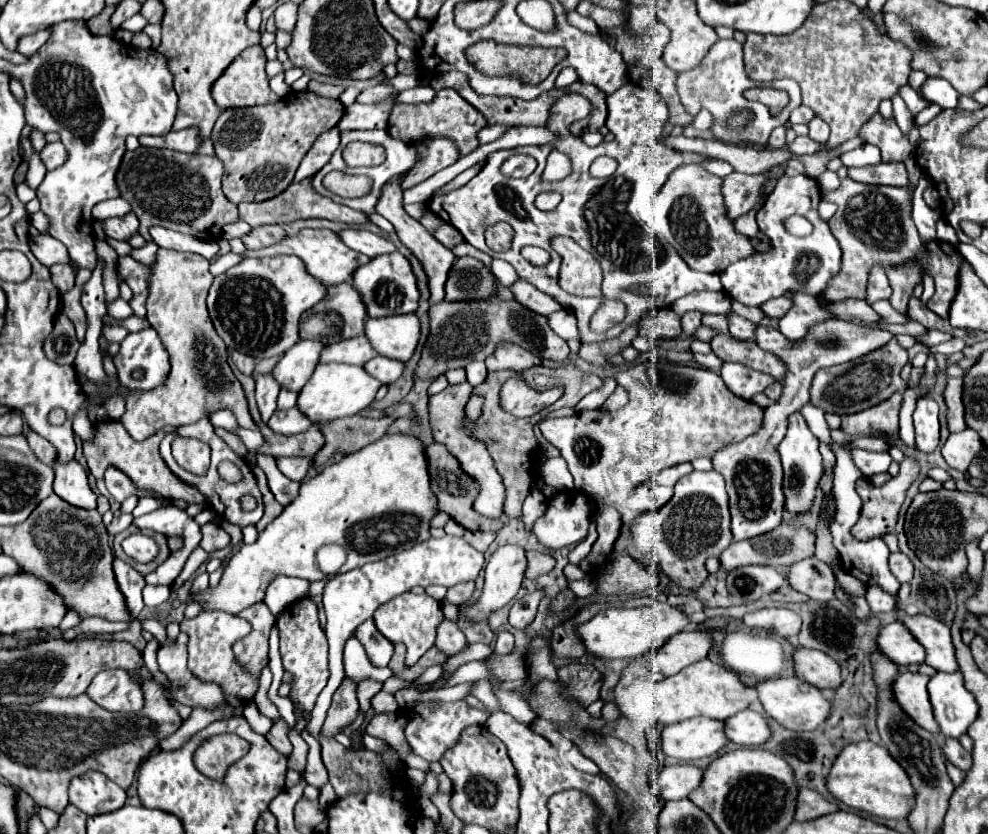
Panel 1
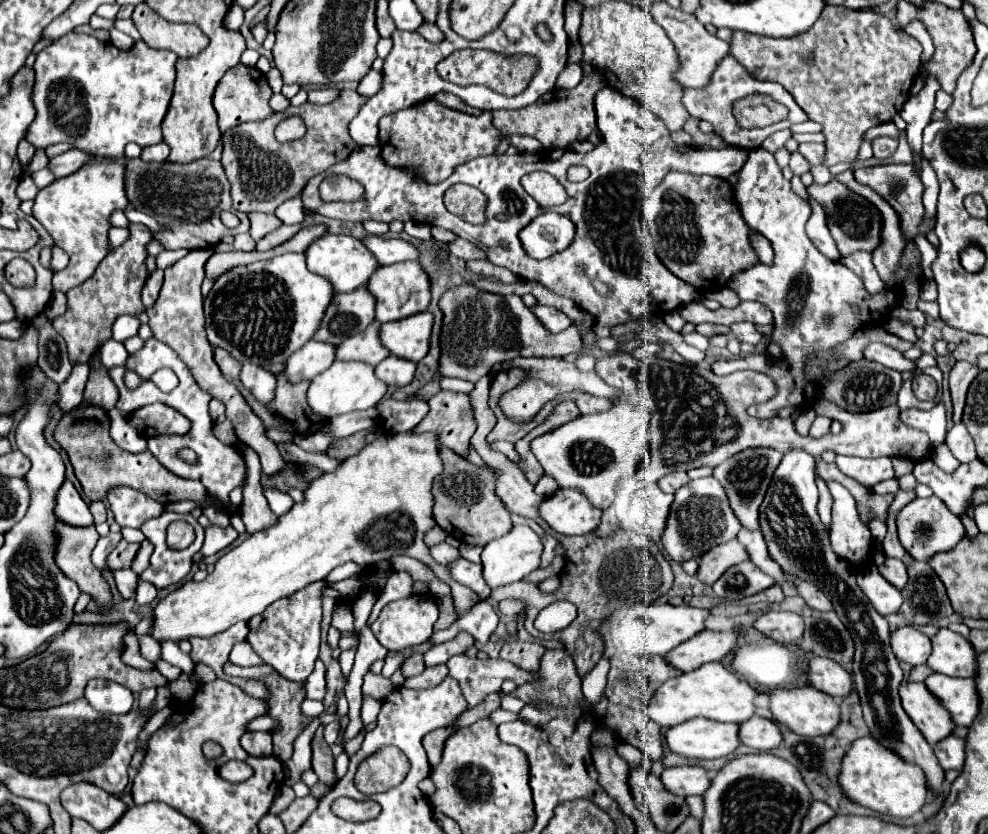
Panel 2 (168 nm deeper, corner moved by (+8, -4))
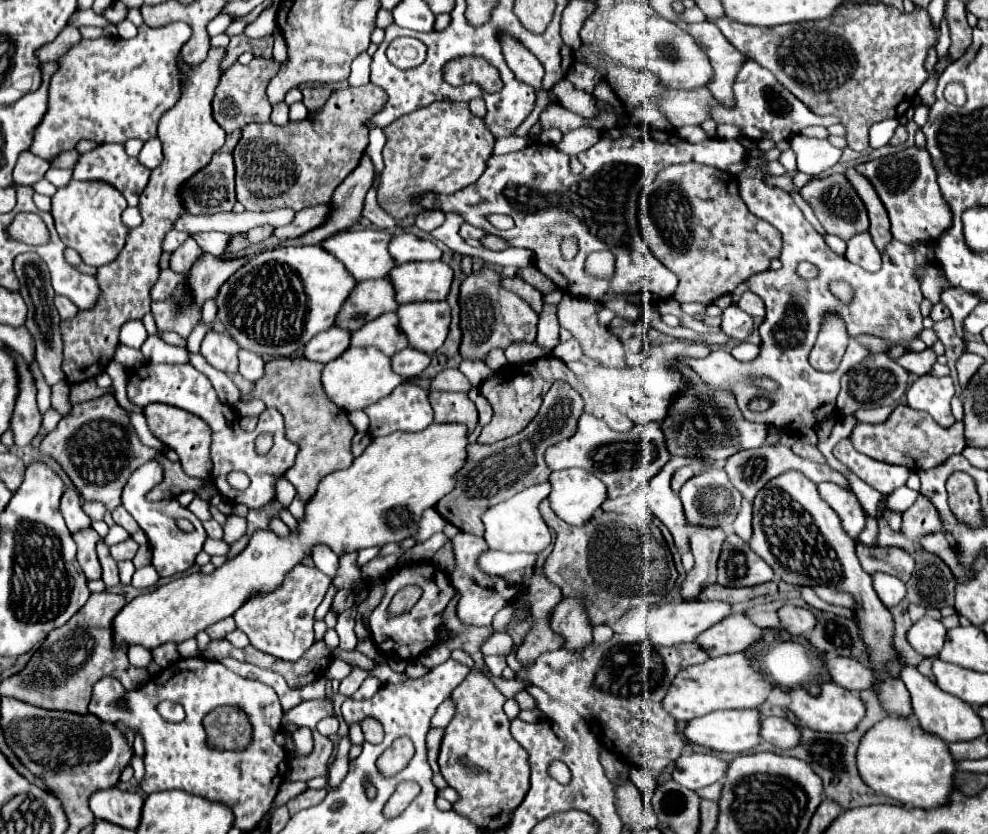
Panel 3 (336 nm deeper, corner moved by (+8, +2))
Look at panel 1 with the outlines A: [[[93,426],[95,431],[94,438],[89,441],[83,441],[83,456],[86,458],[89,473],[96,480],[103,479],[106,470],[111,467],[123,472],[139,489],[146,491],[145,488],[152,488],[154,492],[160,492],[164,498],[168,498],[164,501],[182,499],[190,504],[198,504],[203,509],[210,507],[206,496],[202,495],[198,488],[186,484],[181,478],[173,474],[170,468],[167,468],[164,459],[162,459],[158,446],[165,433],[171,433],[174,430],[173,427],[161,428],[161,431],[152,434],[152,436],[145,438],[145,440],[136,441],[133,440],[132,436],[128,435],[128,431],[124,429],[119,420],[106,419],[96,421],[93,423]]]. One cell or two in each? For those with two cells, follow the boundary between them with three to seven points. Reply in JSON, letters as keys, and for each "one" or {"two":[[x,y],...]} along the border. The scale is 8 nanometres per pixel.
{"A":"one"}

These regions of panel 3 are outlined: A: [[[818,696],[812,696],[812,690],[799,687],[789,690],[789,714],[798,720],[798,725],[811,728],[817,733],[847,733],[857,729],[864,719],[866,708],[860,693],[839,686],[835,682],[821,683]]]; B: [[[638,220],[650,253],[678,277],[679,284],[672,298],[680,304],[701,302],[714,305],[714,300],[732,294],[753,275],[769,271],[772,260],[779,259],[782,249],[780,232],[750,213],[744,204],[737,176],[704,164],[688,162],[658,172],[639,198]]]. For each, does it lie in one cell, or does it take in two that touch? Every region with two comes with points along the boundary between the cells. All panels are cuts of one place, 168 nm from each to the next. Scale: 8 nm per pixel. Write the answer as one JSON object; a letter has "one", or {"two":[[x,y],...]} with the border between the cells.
{"A":"one","B":"one"}

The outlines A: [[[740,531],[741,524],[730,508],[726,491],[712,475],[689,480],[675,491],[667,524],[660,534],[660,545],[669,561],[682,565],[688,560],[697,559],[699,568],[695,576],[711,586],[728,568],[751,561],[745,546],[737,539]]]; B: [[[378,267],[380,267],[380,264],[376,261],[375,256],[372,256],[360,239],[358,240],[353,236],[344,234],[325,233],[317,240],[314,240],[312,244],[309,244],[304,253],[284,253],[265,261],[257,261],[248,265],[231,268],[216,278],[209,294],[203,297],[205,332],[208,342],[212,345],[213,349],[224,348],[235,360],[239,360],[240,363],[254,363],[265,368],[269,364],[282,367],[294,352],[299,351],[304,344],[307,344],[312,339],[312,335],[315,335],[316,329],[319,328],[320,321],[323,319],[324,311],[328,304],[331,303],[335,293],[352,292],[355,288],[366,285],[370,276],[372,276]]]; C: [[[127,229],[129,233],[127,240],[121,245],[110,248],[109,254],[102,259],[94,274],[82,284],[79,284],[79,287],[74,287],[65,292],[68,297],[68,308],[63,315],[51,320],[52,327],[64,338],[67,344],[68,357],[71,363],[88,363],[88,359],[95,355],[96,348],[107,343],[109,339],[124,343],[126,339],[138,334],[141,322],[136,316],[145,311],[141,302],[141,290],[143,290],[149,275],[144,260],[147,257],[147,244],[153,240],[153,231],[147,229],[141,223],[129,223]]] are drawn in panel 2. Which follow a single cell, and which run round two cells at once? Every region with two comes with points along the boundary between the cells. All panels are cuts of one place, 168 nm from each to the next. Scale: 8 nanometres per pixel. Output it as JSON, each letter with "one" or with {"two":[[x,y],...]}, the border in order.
{"A":{"two":[[736,538],[733,537],[711,547],[698,560]]},"B":{"two":[[303,253],[307,268],[321,275],[335,292]]},"C":{"two":[[135,316],[125,313],[119,315],[110,326],[111,338]]}}

